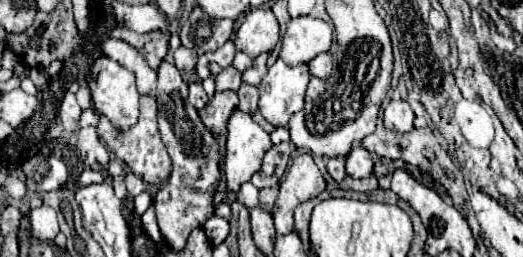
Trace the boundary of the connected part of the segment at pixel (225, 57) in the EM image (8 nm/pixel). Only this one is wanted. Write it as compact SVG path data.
M228 40L222 48L218 48L218 50L212 52L212 54L208 54L208 58L210 58L210 62L216 62L216 64L220 64L222 68L226 68L226 66L232 64L234 54L236 54L236 46L234 46L232 40Z

